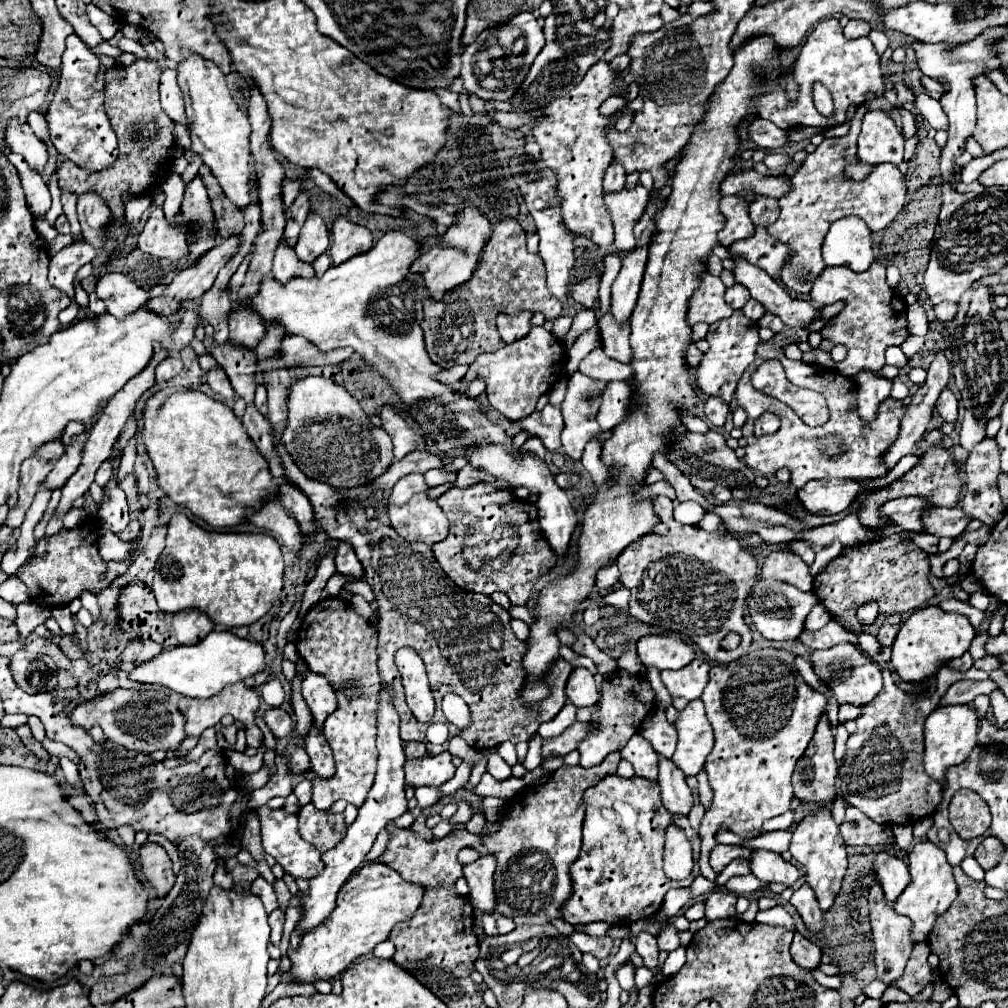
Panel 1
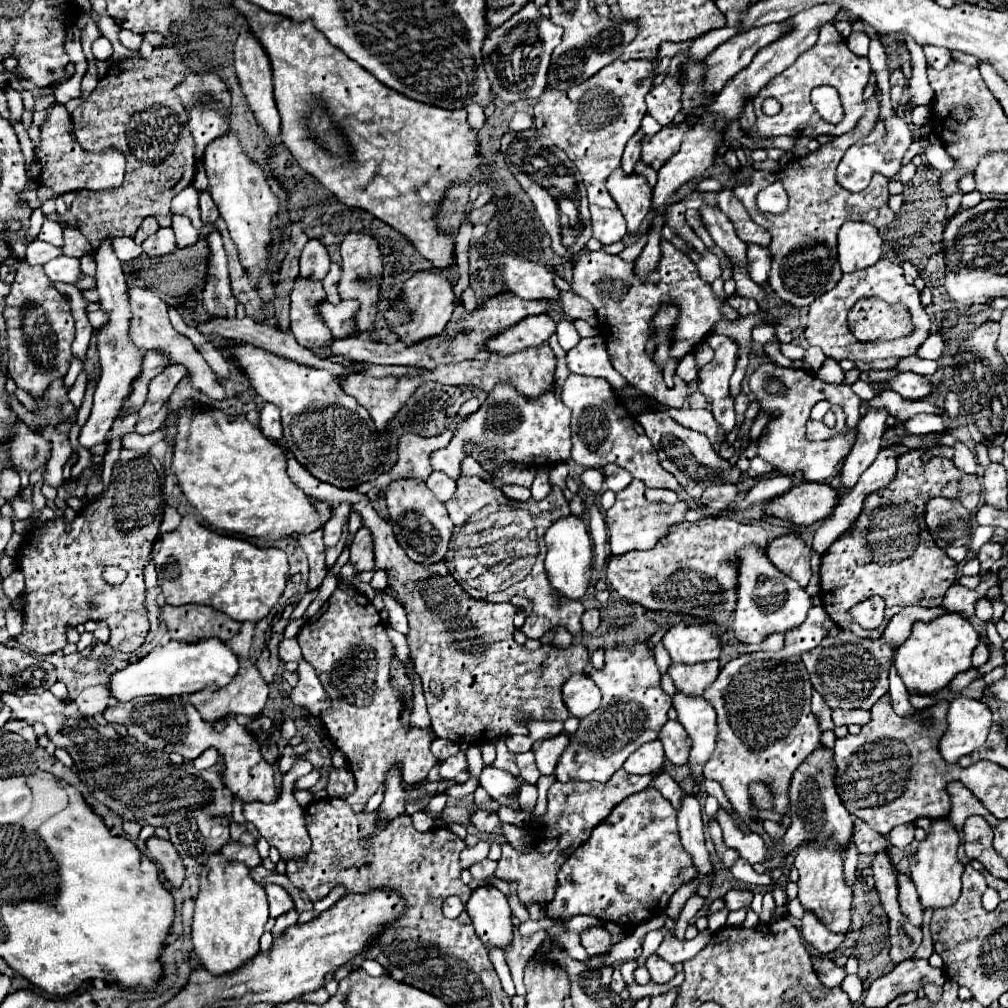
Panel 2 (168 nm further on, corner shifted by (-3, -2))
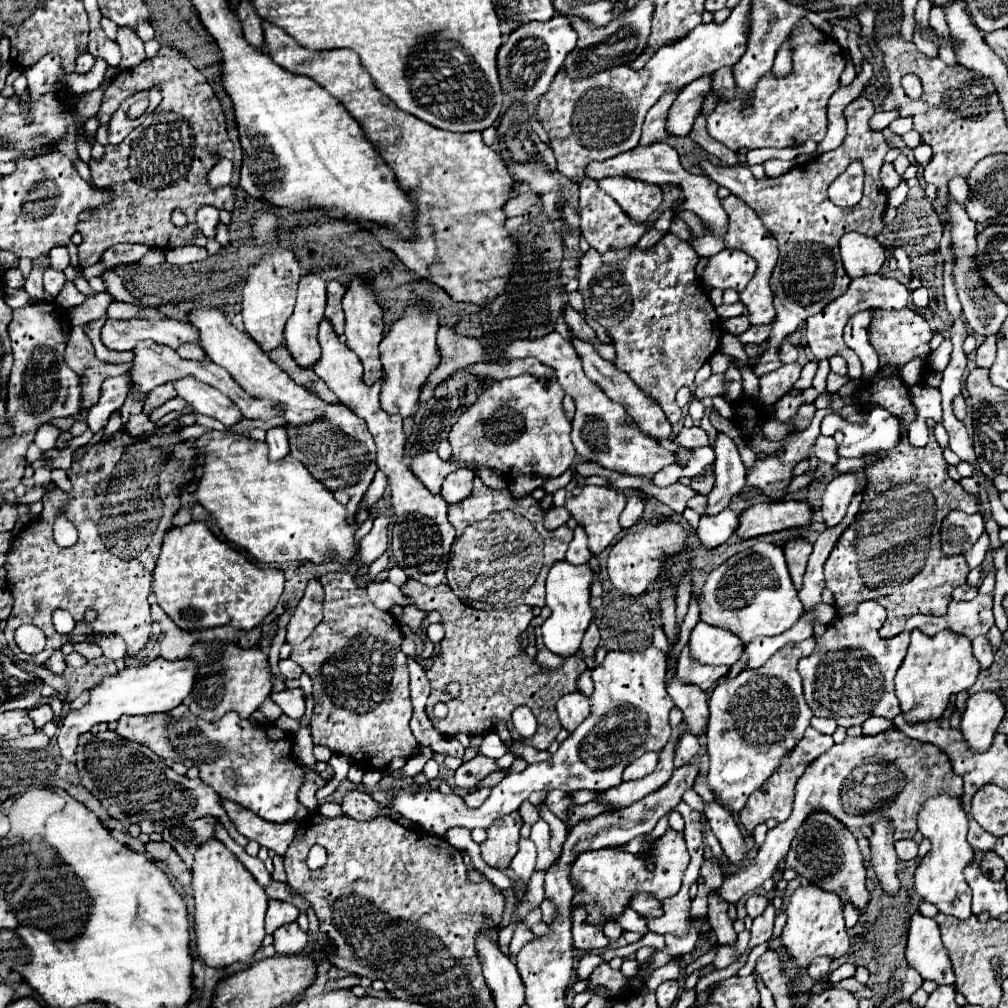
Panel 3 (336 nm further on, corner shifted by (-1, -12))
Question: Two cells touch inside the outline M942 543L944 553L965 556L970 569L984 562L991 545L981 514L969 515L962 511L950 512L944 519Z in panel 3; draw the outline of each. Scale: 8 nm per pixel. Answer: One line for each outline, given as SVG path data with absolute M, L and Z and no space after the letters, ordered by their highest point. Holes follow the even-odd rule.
M950 512L943 522L943 552L950 556L964 555L968 549L973 548L973 544L981 538L983 533L985 533L985 521L981 514Z
M988 533L981 534L981 538L973 544L973 548L968 549L963 556L966 558L966 563L970 569L980 566L986 558L986 554L990 548L991 542Z

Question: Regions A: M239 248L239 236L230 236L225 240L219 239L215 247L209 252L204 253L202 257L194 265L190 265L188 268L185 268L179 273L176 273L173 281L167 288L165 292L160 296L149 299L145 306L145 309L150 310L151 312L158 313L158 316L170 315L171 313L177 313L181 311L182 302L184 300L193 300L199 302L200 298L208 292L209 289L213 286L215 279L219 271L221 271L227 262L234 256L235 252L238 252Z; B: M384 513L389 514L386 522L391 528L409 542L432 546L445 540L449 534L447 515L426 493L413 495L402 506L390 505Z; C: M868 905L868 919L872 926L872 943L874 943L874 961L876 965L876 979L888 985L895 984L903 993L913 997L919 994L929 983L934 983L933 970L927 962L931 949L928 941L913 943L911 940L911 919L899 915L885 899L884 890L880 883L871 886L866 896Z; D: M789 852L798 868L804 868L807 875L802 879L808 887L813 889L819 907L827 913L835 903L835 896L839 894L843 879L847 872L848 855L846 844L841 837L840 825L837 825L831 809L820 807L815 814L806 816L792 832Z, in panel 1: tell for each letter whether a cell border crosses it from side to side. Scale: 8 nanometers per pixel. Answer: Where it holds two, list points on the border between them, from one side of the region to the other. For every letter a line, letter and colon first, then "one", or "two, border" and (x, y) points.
A: one
B: one
C: two, border (915, 943), (911, 948), (911, 953), (903, 971), (895, 983)
D: one

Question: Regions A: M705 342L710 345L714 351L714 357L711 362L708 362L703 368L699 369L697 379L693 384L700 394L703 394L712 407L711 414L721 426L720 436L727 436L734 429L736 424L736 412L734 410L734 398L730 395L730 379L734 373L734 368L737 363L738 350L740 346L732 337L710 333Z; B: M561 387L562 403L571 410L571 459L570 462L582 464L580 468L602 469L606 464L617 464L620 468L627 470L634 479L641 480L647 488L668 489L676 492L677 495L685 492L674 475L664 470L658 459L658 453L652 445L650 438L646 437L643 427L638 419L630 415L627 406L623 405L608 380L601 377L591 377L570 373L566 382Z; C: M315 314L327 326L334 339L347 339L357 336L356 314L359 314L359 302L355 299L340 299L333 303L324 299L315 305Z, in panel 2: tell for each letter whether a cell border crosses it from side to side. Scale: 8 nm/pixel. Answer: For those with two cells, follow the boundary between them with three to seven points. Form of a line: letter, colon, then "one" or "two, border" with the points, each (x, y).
A: one
B: one
C: one

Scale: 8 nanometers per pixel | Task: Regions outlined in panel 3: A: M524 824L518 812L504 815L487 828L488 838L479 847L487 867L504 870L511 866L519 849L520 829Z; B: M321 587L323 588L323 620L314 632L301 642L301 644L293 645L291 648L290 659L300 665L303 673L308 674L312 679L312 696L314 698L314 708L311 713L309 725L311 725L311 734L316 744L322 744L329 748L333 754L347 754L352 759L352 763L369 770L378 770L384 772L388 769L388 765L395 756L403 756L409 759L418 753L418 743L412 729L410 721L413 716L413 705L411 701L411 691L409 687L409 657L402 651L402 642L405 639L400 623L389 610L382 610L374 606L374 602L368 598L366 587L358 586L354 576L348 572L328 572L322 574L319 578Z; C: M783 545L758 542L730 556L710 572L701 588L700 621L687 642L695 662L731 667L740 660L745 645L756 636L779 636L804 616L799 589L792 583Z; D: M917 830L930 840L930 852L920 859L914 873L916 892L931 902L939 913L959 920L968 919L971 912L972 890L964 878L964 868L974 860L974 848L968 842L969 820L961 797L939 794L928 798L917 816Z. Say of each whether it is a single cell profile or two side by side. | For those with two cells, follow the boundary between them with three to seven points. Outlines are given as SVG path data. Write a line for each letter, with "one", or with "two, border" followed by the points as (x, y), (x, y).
A: one
B: one
C: two, border (700, 621), (726, 627), (733, 631), (745, 644)
D: one

